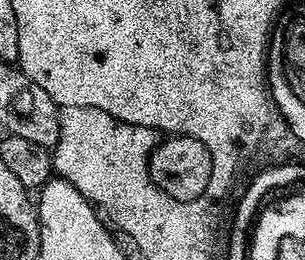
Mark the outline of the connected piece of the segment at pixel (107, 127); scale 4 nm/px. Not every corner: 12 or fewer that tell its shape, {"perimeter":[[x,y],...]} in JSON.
{"perimeter":[[67,108],[53,170],[110,225],[179,202],[149,173],[156,128]]}

